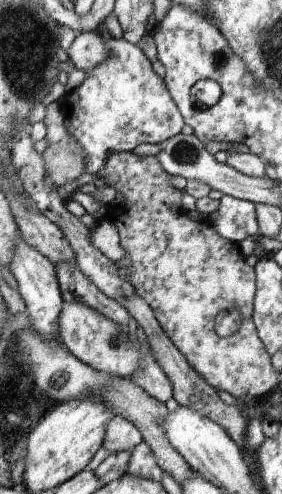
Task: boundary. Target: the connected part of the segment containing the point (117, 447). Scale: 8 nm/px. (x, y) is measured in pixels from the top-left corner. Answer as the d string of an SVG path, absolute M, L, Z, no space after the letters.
M115 415L106 428L102 447L110 454L116 454L116 452L124 450L132 452L142 440L140 430L130 420Z

